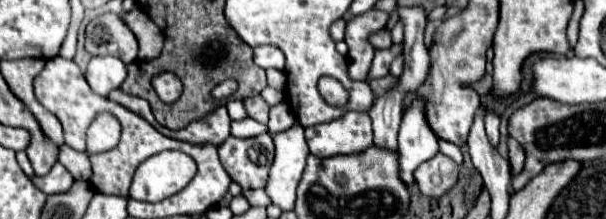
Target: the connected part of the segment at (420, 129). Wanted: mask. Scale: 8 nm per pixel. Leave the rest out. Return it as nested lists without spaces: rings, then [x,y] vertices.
[[[417,97],[411,103],[399,129],[399,167],[401,179],[407,185],[413,183],[413,171],[439,151],[437,135],[433,135],[433,129],[427,123],[423,103],[423,97]]]

